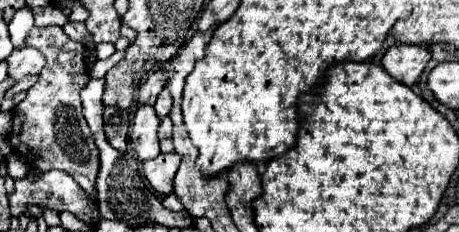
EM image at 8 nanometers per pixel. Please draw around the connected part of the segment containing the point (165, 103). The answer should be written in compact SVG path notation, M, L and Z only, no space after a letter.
M163 88L163 90L161 90L161 94L159 94L159 98L157 98L157 102L155 102L157 116L159 116L159 118L165 118L165 116L169 114L169 110L171 110L171 104L173 104L171 92L169 92L167 88Z

